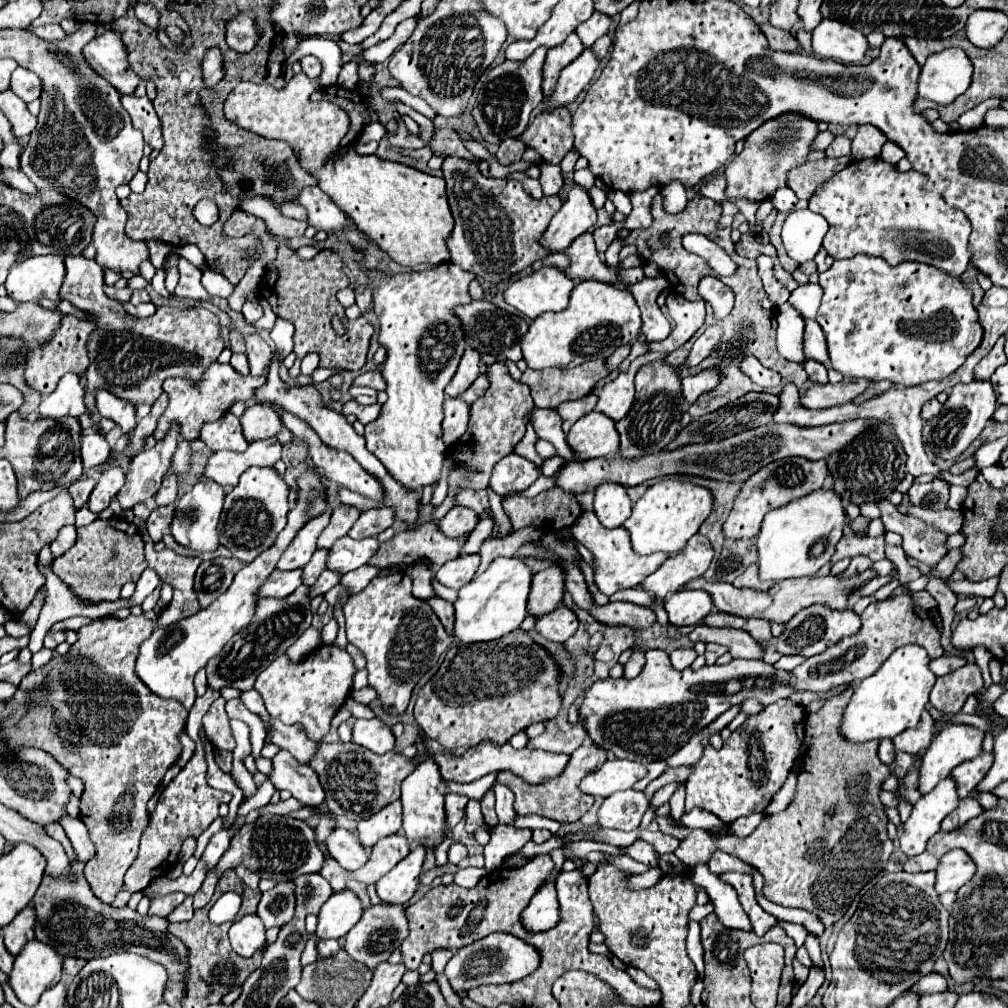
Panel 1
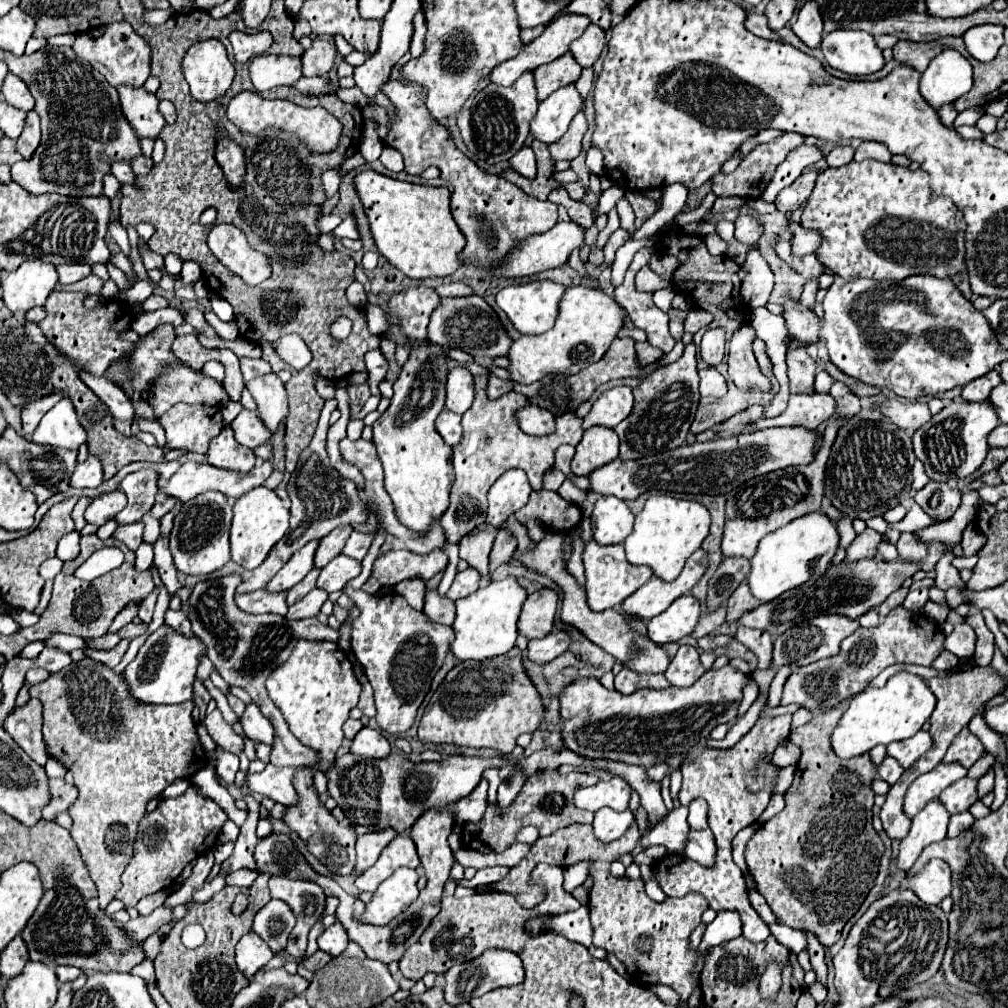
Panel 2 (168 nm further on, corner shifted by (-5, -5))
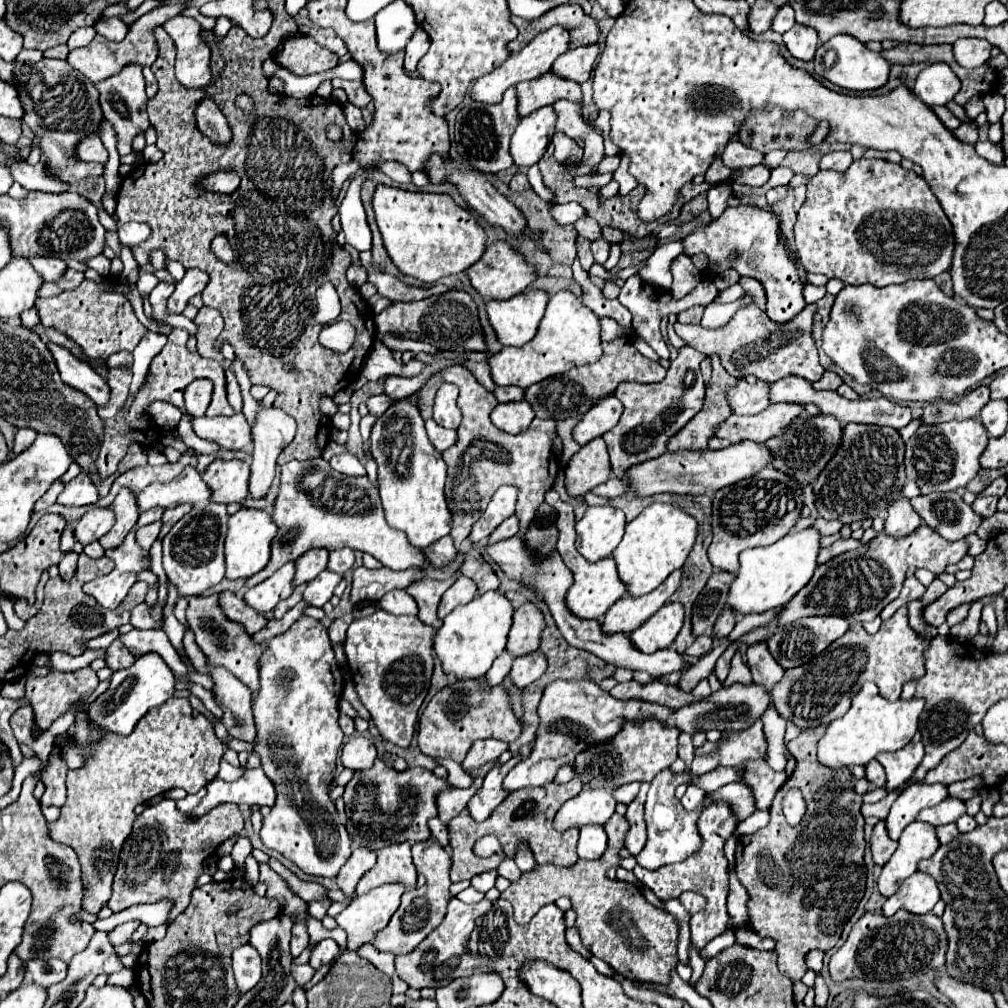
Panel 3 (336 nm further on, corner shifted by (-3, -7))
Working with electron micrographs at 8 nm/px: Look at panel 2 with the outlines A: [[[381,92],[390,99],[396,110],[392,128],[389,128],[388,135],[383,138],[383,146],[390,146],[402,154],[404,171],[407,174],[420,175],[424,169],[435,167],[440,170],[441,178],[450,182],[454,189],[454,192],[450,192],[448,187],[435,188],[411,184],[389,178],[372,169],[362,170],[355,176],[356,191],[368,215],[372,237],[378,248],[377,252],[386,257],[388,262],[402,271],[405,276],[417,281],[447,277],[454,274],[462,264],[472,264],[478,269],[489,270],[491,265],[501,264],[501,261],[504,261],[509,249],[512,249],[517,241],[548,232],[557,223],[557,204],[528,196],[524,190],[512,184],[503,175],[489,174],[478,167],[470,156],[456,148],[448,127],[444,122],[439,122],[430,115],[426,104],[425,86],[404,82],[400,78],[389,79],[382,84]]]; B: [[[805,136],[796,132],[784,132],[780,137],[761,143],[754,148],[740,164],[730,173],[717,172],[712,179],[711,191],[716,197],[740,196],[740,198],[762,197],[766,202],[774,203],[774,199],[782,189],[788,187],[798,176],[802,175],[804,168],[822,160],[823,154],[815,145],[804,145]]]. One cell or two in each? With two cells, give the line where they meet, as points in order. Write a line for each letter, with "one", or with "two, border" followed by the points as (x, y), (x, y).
A: two, border (451, 192), (450, 210), (453, 220), (465, 238), (460, 252), (463, 263)
B: two, border (803, 144), (792, 149), (775, 168), (771, 178), (761, 191), (761, 195)

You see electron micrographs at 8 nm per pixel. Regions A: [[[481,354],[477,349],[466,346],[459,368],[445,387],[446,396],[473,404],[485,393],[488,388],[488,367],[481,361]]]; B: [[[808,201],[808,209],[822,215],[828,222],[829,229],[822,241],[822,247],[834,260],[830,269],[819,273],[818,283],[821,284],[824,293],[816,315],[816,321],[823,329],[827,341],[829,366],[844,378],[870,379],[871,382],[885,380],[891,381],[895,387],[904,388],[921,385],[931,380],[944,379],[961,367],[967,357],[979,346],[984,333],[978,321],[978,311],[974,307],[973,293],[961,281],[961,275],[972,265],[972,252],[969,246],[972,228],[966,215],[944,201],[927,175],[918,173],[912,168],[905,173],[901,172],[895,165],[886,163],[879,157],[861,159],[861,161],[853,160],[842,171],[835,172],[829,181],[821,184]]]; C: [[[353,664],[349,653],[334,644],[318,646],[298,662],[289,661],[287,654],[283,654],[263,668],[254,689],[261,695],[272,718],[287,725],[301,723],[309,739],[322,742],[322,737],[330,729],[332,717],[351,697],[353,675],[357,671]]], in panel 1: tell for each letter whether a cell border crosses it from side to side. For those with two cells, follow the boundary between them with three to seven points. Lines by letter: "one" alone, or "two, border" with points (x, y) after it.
A: two, border (485, 374), (481, 374), (458, 397)
B: two, border (834, 260), (860, 253), (882, 257), (891, 264), (917, 260), (960, 278)
C: one

